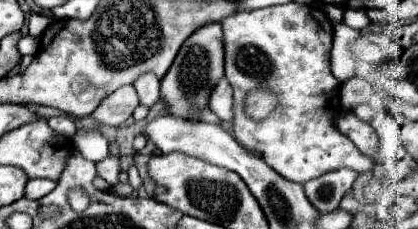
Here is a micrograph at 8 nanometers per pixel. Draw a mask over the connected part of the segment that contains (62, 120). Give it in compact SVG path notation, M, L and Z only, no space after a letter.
M55 116L55 118L49 118L47 120L49 122L49 126L57 132L57 134L61 134L61 136L67 136L67 138L73 138L73 134L75 134L75 122L69 118L69 116Z

